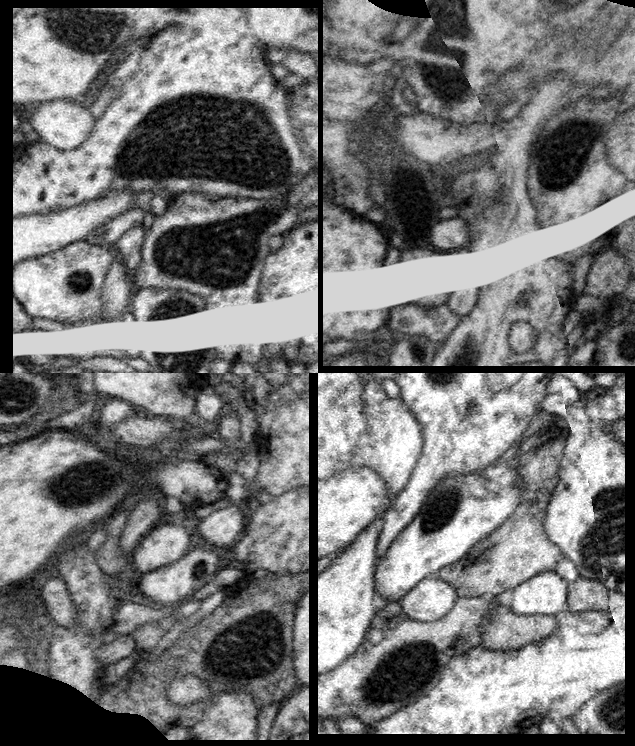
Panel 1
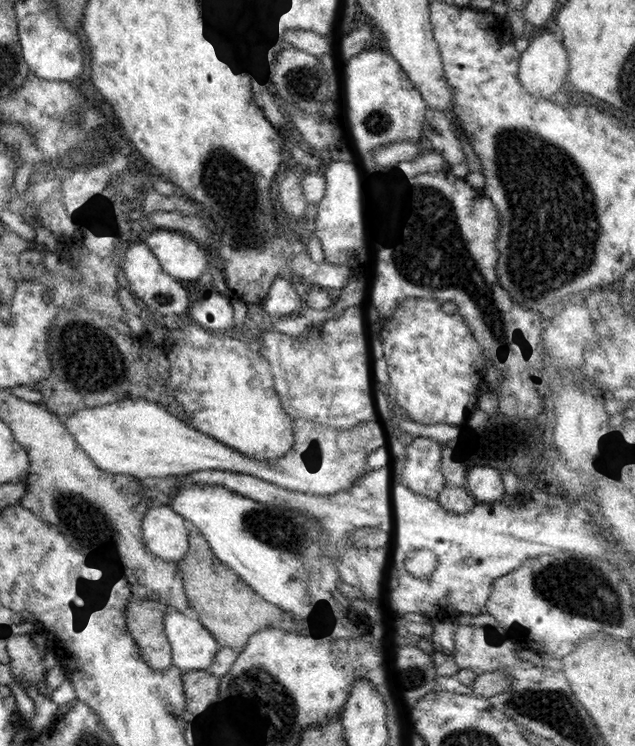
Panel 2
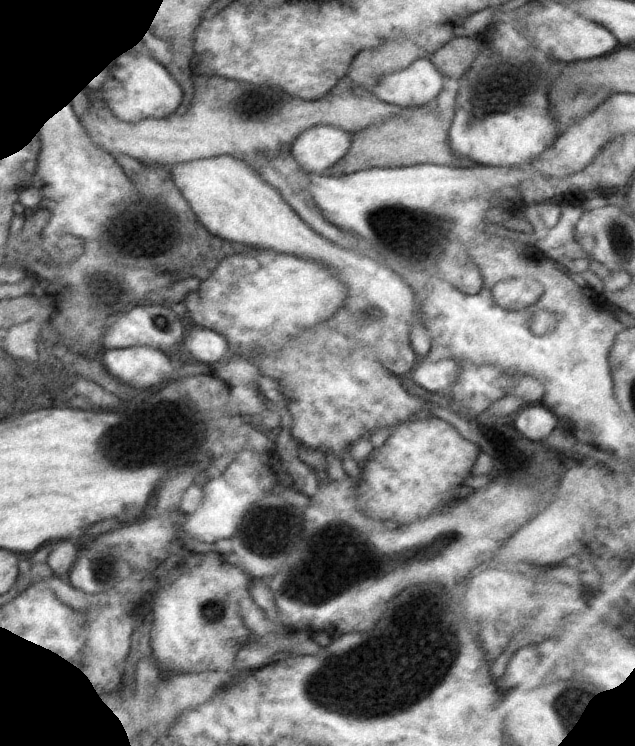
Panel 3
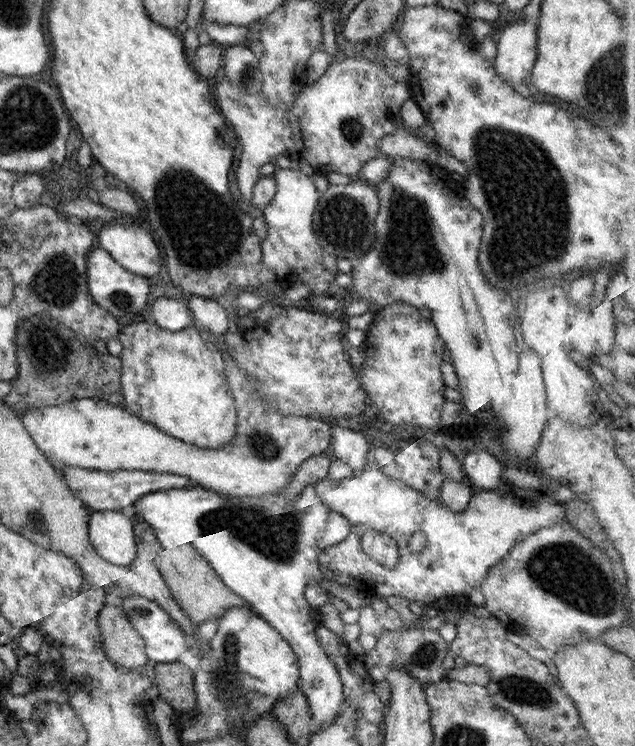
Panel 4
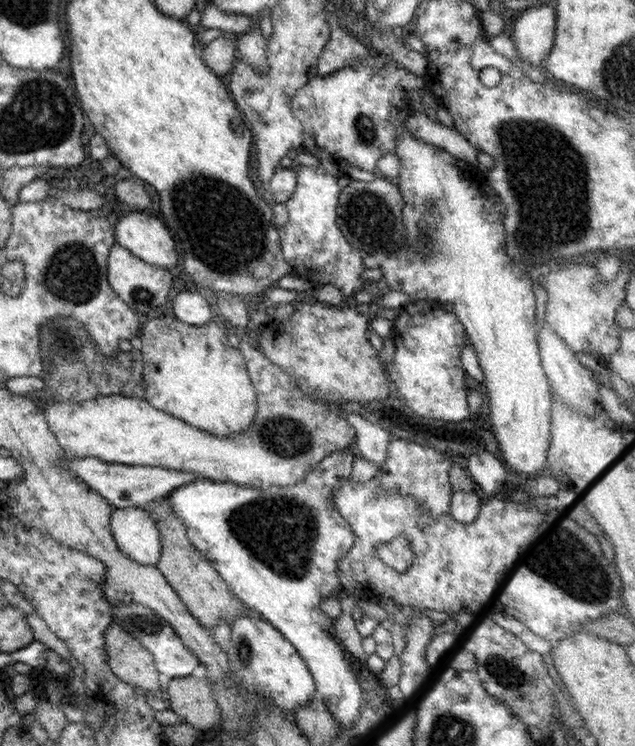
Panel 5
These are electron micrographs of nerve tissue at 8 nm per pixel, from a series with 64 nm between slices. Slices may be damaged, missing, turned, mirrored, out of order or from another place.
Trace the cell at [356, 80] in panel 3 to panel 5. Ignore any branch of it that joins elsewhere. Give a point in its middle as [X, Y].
[127, 658]

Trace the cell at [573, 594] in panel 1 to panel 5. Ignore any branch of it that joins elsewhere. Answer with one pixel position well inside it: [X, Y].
[193, 700]

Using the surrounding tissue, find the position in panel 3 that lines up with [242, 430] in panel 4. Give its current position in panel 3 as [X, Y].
[342, 311]

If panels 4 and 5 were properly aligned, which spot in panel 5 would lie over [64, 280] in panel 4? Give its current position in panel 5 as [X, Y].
[80, 275]

